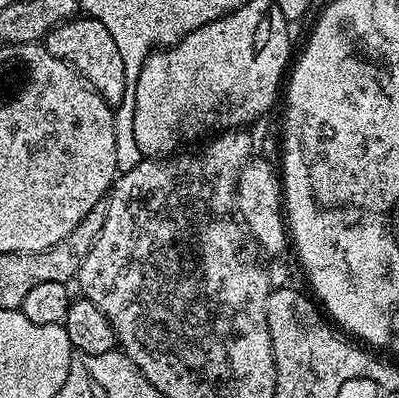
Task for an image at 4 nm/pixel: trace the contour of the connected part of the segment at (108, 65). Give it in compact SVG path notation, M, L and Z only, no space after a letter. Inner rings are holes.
M91 17L70 19L67 23L53 27L42 42L50 53L54 53L54 57L65 59L78 71L81 77L108 102L109 107L119 107L123 99L130 94L130 80L126 77L126 65L122 65L122 53L118 53L118 45L114 42L114 37L110 37L110 29L106 29L102 21Z

